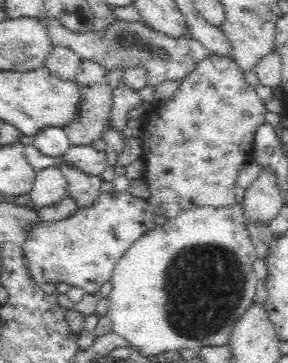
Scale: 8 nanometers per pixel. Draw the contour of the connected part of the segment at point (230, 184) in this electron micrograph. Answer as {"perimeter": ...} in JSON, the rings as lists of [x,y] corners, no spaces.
{"perimeter":[[[215,55],[198,62],[195,66],[195,70],[187,74],[176,86],[173,95],[166,99],[166,102],[162,102],[158,106],[154,107],[152,112],[149,112],[142,119],[143,127],[140,134],[142,140],[142,153],[141,160],[143,161],[143,176],[142,180],[148,186],[150,196],[147,202],[152,206],[156,215],[165,216],[167,219],[175,217],[181,210],[188,210],[192,208],[198,208],[203,206],[223,207],[234,204],[234,186],[236,185],[236,178],[238,178],[238,172],[242,166],[248,162],[251,157],[251,150],[253,149],[254,132],[256,128],[260,128],[260,124],[264,124],[266,112],[264,102],[258,94],[256,89],[253,88],[244,79],[243,69],[232,59],[221,58]]]}

